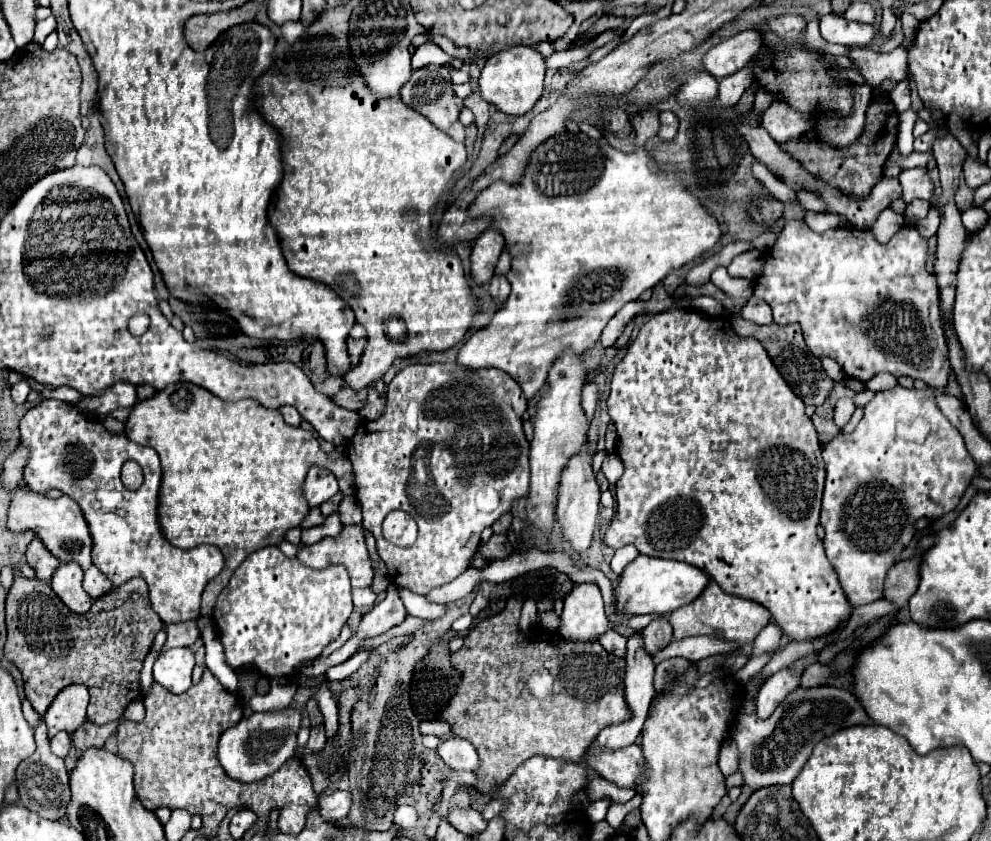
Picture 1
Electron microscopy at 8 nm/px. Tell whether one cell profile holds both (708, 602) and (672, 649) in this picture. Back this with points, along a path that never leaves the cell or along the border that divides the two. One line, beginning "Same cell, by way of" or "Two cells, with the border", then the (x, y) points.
Two cells, with the border (673, 641), (682, 641), (694, 636), (719, 637), (720, 640), (724, 639), (727, 643), (733, 643), (739, 647)

